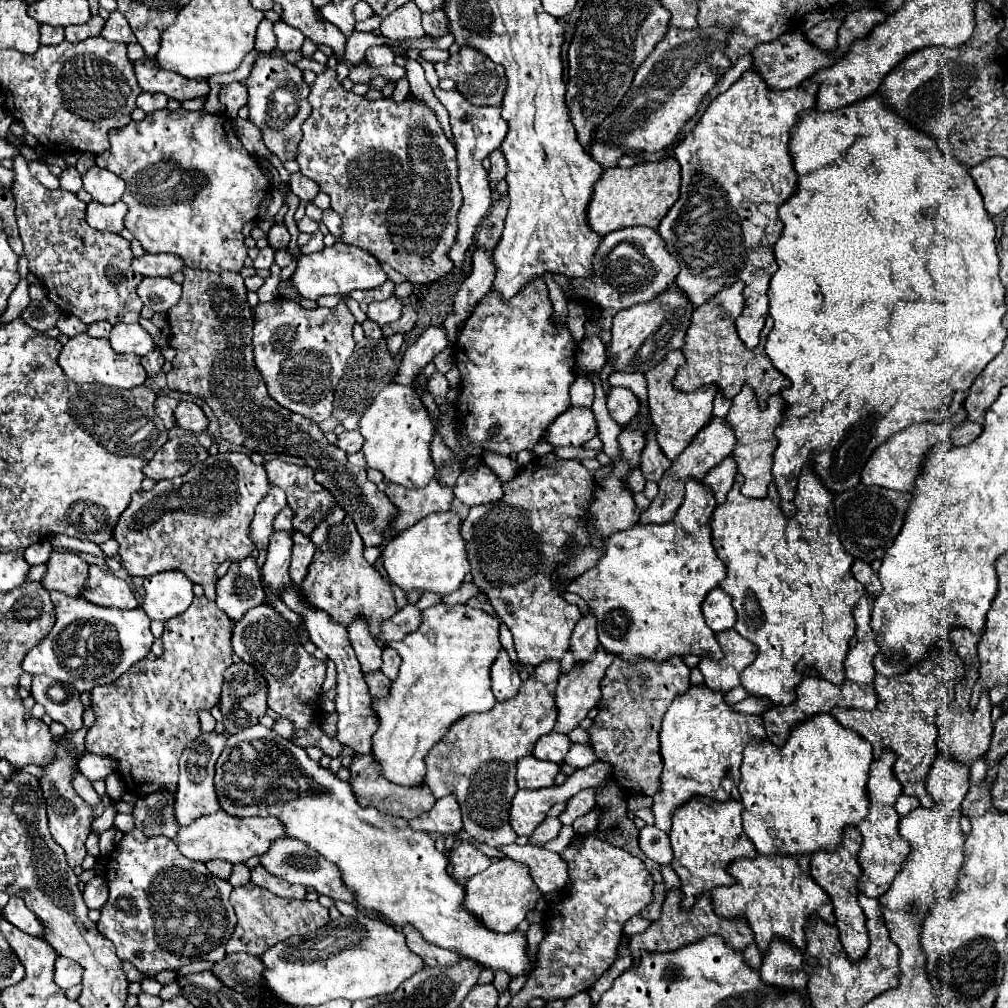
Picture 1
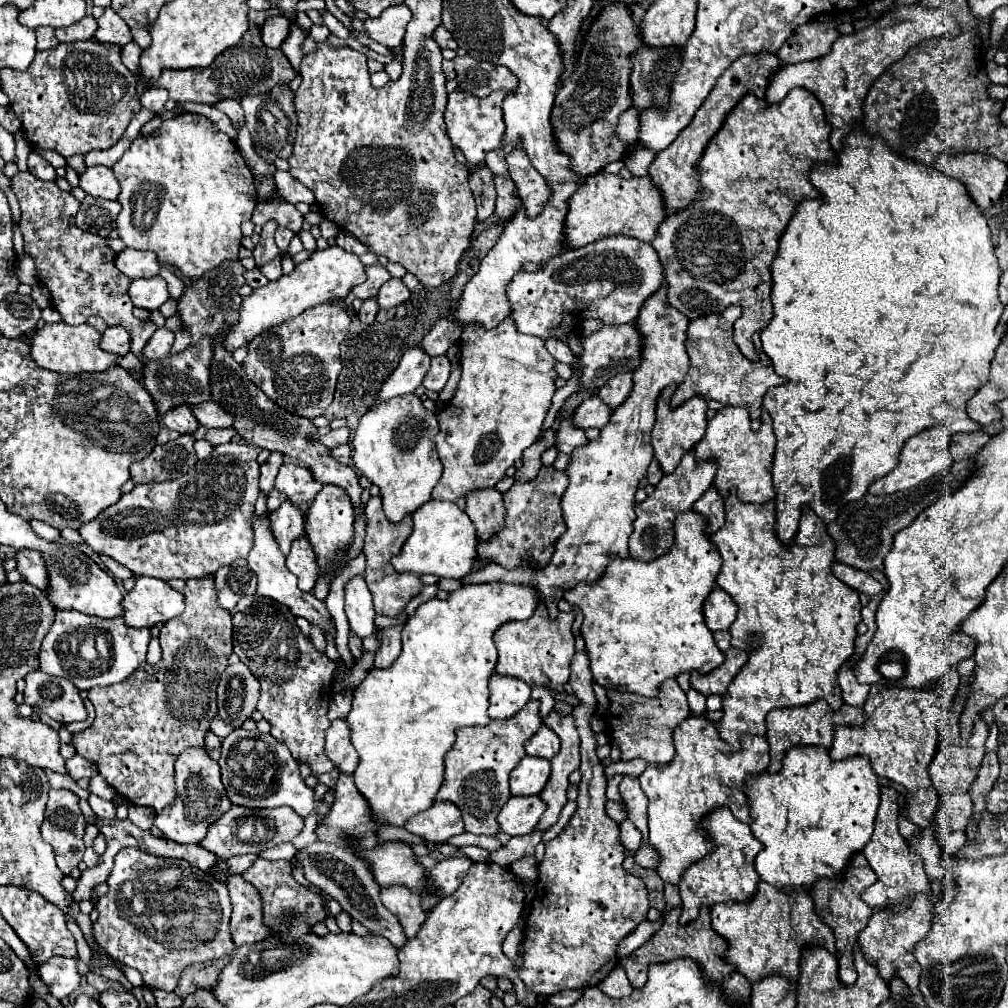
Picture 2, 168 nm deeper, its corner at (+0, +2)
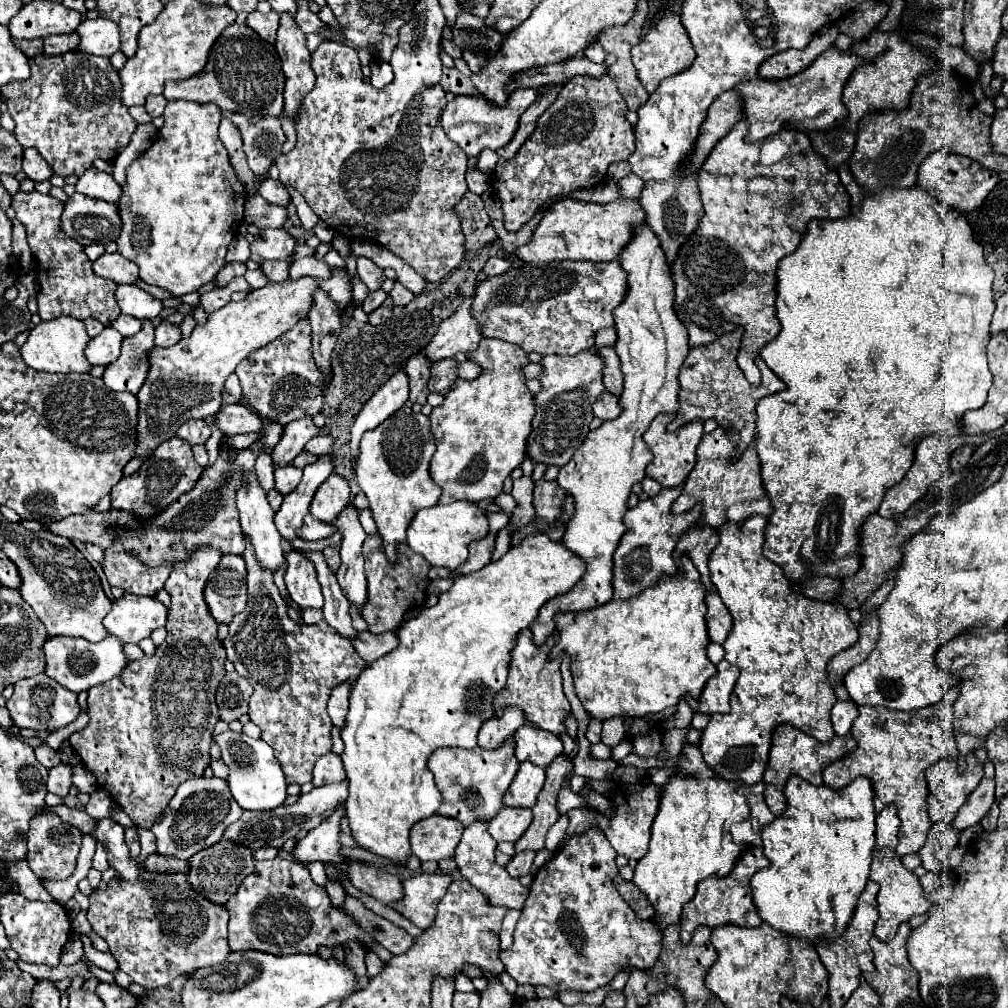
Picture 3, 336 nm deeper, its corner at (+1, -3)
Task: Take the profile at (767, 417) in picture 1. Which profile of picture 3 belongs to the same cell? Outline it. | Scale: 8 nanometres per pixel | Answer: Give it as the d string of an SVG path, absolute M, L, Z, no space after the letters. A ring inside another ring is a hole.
M714 429L712 433L704 435L698 445L698 461L688 475L688 481L680 493L680 497L674 501L672 509L674 513L684 513L694 507L694 503L702 503L702 523L710 523L712 527L722 527L726 521L740 523L742 519L760 513L764 517L770 517L774 507L772 501L762 485L760 475L760 461L758 453L754 449L754 443L744 453L738 453L740 435L734 429Z

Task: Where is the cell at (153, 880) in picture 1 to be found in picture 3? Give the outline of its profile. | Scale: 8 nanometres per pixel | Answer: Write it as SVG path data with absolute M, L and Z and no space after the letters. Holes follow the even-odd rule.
M102 818L94 831L94 839L102 841L108 849L108 863L118 877L108 881L106 891L94 891L90 895L88 921L92 929L110 945L110 953L116 957L120 971L128 973L134 983L146 989L160 989L182 973L194 973L194 969L218 965L230 953L228 947L228 913L226 905L214 905L186 881L182 873L150 873L130 857L125 843L124 828L111 818Z

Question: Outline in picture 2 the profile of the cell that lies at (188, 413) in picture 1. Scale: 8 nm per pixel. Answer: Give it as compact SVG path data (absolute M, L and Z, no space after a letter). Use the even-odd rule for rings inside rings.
M203 402L195 406L193 414L199 420L199 424L207 428L231 428L235 422L235 418L215 402Z

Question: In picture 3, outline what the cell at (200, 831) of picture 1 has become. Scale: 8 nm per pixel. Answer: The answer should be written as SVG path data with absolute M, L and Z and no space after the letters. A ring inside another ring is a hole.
M342 781L338 785L324 785L324 787L316 787L312 789L308 795L302 795L298 799L298 803L288 805L288 807L280 807L280 809L270 809L270 811L262 811L262 813L250 813L244 811L242 817L234 823L226 827L226 833L222 835L226 841L234 841L236 845L246 845L248 849L262 849L262 847L276 847L280 849L284 841L294 839L298 835L298 831L302 829L314 829L320 825L320 821L328 819L332 815L332 811L336 809L336 805L340 801L344 801L348 797L348 783Z

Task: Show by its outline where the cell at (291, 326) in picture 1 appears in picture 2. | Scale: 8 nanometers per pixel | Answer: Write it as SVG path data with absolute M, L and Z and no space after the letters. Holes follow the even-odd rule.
M321 304L295 320L287 320L283 328L263 332L259 340L249 344L249 354L243 362L247 378L279 408L305 418L321 416L333 400L335 382L341 372L339 344L347 336L349 322L351 318L345 308Z

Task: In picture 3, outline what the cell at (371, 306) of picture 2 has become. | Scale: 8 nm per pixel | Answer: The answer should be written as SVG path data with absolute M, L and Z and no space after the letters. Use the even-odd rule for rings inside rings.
M380 289L380 291L370 293L370 295L368 295L368 299L362 303L364 313L366 313L366 315L370 315L374 309L378 309L378 307L384 303L384 299L386 299L386 293L384 293L382 289Z

